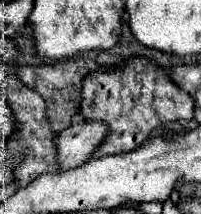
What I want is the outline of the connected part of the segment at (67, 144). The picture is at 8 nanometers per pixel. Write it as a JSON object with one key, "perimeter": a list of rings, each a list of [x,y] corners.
{"perimeter":[[[77,123],[55,135],[57,165],[61,171],[69,171],[89,161],[95,147],[99,147],[107,127],[103,123]]]}

